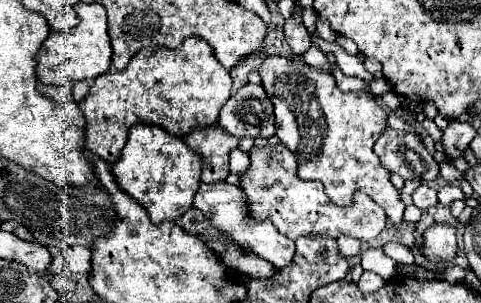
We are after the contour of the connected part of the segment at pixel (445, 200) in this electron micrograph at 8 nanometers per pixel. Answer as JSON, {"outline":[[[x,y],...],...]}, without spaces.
{"outline":[[[445,185],[437,191],[437,201],[441,205],[451,205],[455,199],[463,199],[463,191],[459,187],[453,187],[453,185]]]}

